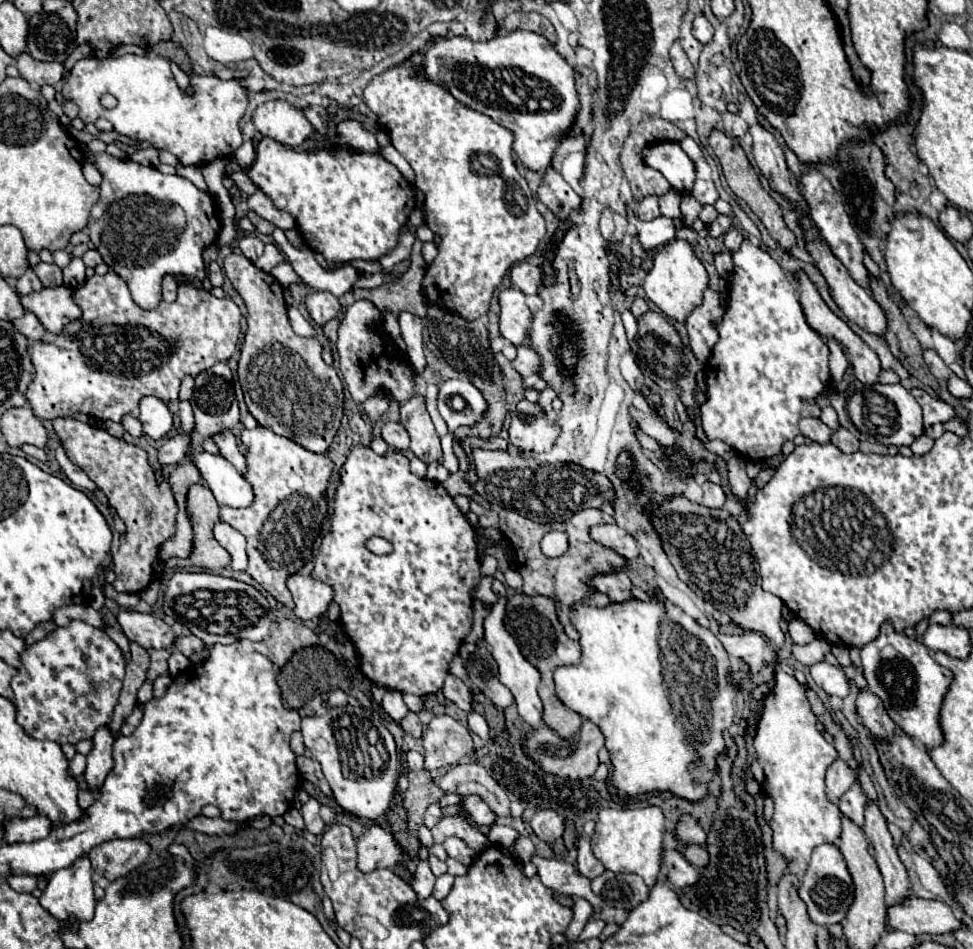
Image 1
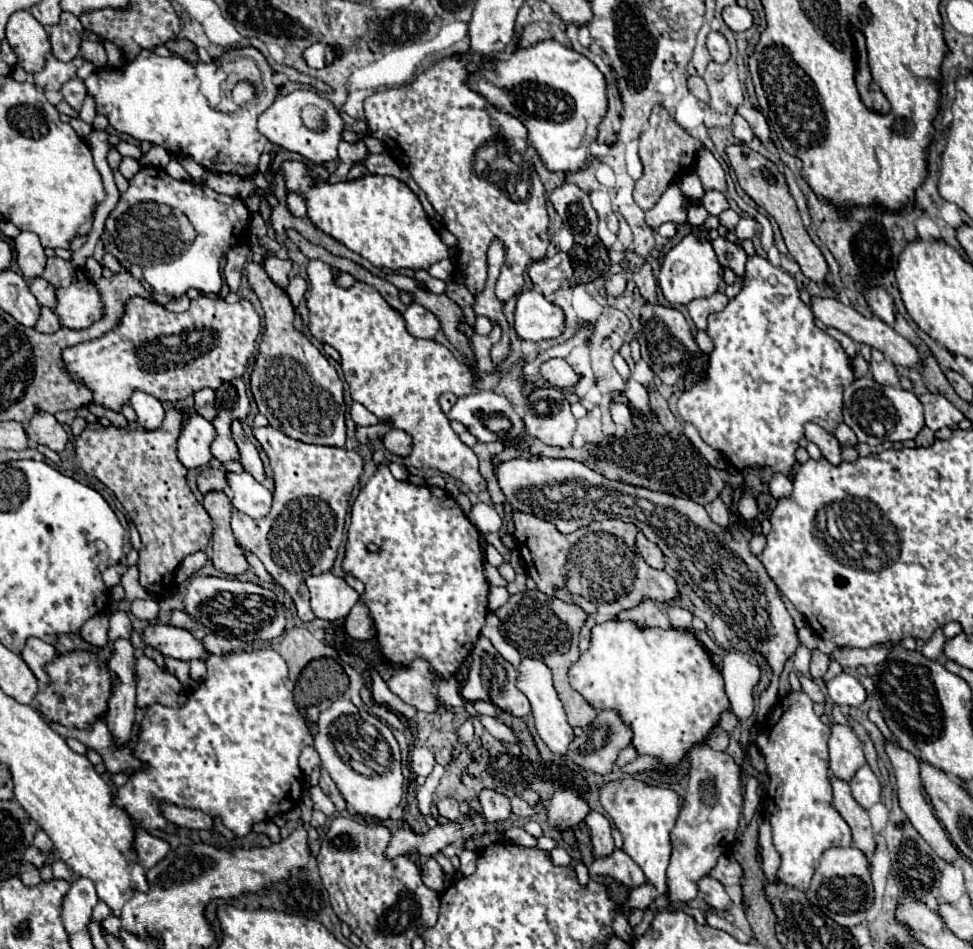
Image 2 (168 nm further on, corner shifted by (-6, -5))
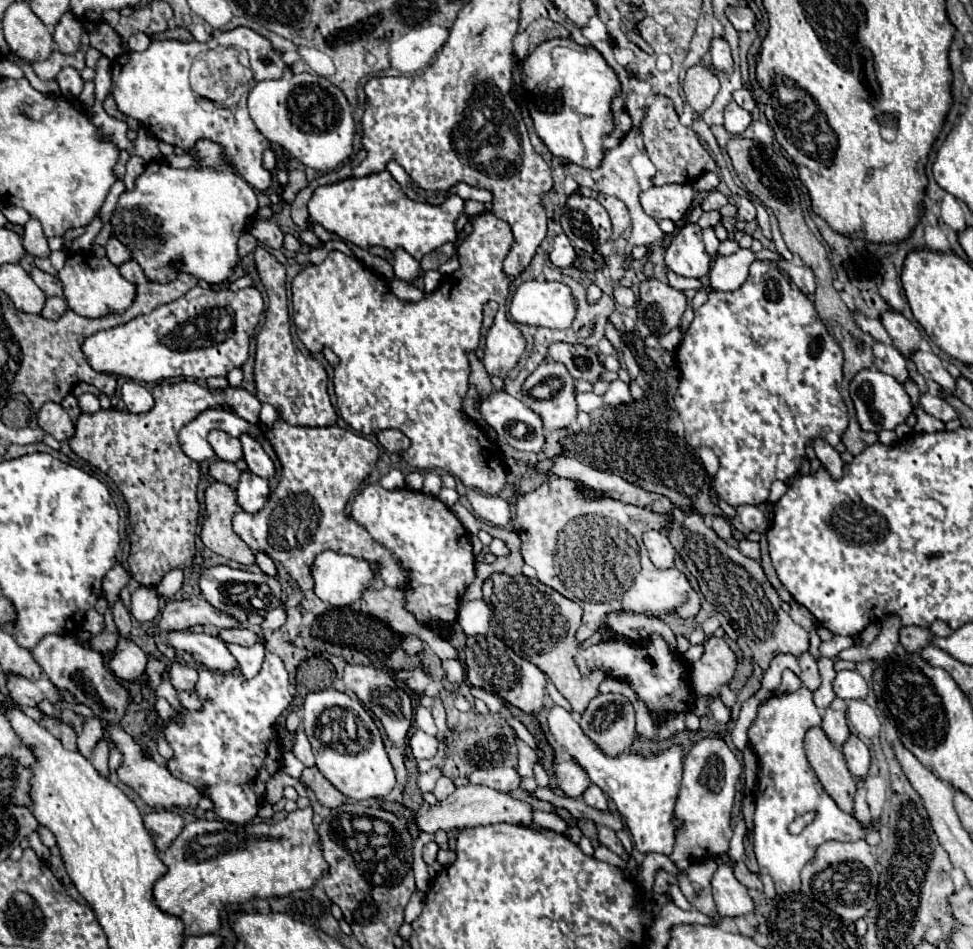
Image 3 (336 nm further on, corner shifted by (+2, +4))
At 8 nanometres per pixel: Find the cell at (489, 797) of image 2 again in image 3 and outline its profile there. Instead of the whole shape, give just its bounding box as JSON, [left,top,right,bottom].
[470,767,522,793]

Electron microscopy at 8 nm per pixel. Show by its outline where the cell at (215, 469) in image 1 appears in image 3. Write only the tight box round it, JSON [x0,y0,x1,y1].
[236,471,270,513]

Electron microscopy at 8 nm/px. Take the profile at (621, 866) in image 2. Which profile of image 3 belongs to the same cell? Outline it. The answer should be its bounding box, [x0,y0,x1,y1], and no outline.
[598,827,628,861]

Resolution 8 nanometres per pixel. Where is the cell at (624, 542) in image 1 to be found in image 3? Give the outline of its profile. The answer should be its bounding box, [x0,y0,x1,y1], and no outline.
[644,531,676,569]

